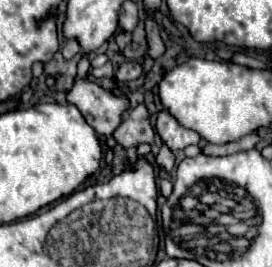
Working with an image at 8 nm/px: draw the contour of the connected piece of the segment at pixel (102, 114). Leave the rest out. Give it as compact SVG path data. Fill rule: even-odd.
M88 54L82 55L77 67L78 72L74 78L74 84L66 92L68 102L74 104L82 112L86 122L100 136L112 136L114 130L122 124L122 114L130 108L128 96L114 94L112 90L106 90L86 78L90 68Z

